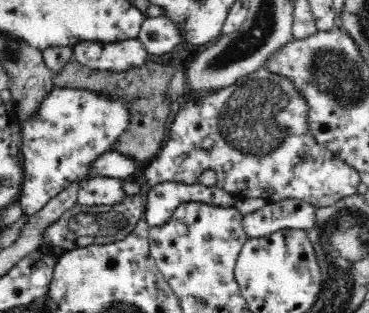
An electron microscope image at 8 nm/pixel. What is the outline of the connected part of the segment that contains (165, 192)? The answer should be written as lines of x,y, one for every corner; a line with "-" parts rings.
166,181
145,192
145,211
142,219
157,227
169,221
173,210
187,202
203,202
214,206
233,207
235,198
220,187
207,187
197,182
193,185

